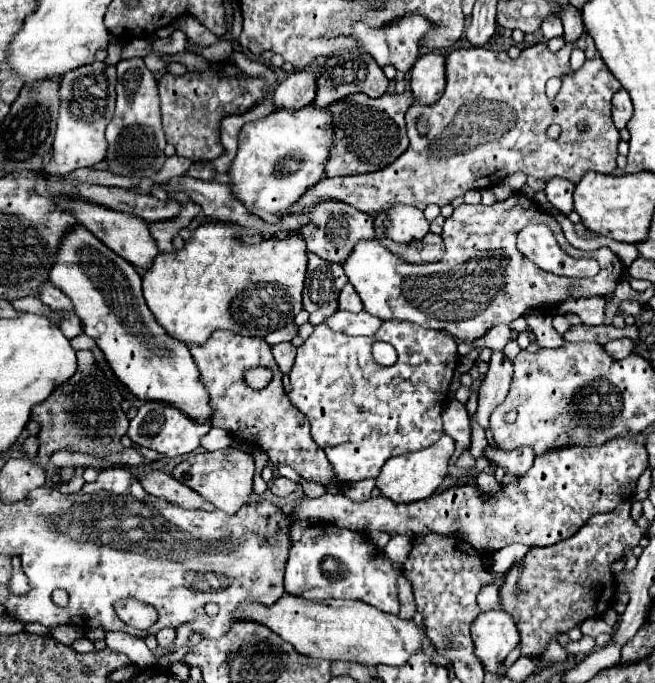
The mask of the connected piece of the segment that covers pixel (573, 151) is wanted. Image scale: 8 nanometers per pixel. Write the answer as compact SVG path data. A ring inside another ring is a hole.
M584 32L582 36L580 36L580 39L574 43L566 43L566 46L562 48L562 50L558 50L558 52L550 52L548 50L548 46L546 44L534 44L534 46L530 46L530 48L526 48L526 50L522 50L520 52L520 56L516 58L516 60L512 60L506 52L492 52L492 50L484 50L484 48L460 48L460 50L454 50L452 54L448 54L448 62L446 62L446 80L448 80L448 84L446 84L446 92L442 94L442 98L436 102L436 104L432 104L432 106L410 106L408 108L408 112L406 112L406 130L408 130L408 138L410 138L410 148L398 158L398 160L394 160L390 166L386 166L386 168L382 168L382 170L378 170L378 172L370 172L370 174L358 174L358 176L342 176L342 178L322 178L312 190L308 190L292 208L288 208L286 210L286 214L300 214L300 212L308 212L308 210L312 210L316 204L320 204L322 200L336 200L336 202L346 202L346 204L350 204L350 206L354 206L356 210L360 210L360 212L364 212L364 214L370 214L370 216L376 216L378 212L384 212L386 208L392 208L392 206L396 206L396 204L408 204L408 206L416 206L416 208L420 208L420 210L424 210L428 204L438 204L438 206L446 206L446 204L450 204L454 198L458 198L458 196L464 196L468 190L482 190L482 188L492 188L492 186L496 186L496 184L502 184L502 180L504 178L508 178L510 174L514 174L514 172L524 172L524 174L528 174L528 176L534 176L534 178L540 178L540 180L552 180L552 178L564 178L564 180L570 180L570 182L574 182L574 184L578 184L580 180L582 180L582 176L586 174L586 172L600 172L600 174L612 174L614 170L616 170L616 156L618 156L618 142L620 142L620 134L618 134L618 130L616 130L616 126L614 126L614 122L612 122L612 114L610 114L610 100L612 100L612 96L614 96L614 92L616 90L620 90L622 88L622 84L612 76L612 72L604 66L604 62L602 62L602 58L598 56L598 50L596 50L596 46L594 46L594 40L588 36L588 32ZM574 43L575 43L575 48L579 47L581 48L585 53L586 53L586 62L584 62L584 66L580 68L580 70L572 70L570 68L570 52L572 52L572 48L574 48ZM548 78L560 78L562 80L562 88L560 88L560 92L556 94L556 98L554 100L548 100L548 96L546 96L546 82L548 82ZM418 116L422 116L422 118L426 118L426 122L428 122L428 136L420 136L418 134L418 130L416 130L416 124L414 124L414 120L418 118ZM578 122L586 122L588 124L588 130L586 132L580 132L578 130ZM550 124L558 124L560 128L562 128L562 134L560 134L560 138L558 140L550 140L548 136L546 136L546 128L550 126Z

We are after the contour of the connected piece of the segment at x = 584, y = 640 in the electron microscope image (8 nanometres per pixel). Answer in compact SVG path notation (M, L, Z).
M583 636L578 641L570 641L566 646L566 652L572 656L584 656L589 653L596 645L595 639L590 636Z

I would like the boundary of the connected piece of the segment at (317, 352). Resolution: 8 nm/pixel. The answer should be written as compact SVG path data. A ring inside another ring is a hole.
M386 320L372 338L352 338L342 332L334 332L324 324L318 324L314 328L314 334L298 348L296 362L290 372L292 392L288 394L288 398L308 418L312 426L312 438L326 452L338 482L376 478L378 470L388 458L428 448L436 440L440 440L440 436L444 434L440 412L458 360L460 356L456 352L456 340L448 332L428 330L414 322ZM374 340L388 342L396 348L398 360L394 366L386 368L374 362Z

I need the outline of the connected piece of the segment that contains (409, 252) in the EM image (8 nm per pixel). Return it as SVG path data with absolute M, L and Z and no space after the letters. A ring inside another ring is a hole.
M432 232L426 238L416 240L414 244L394 244L392 240L384 238L382 246L386 246L392 254L398 254L400 258L414 264L438 262L444 256L444 242L438 234L432 234Z

